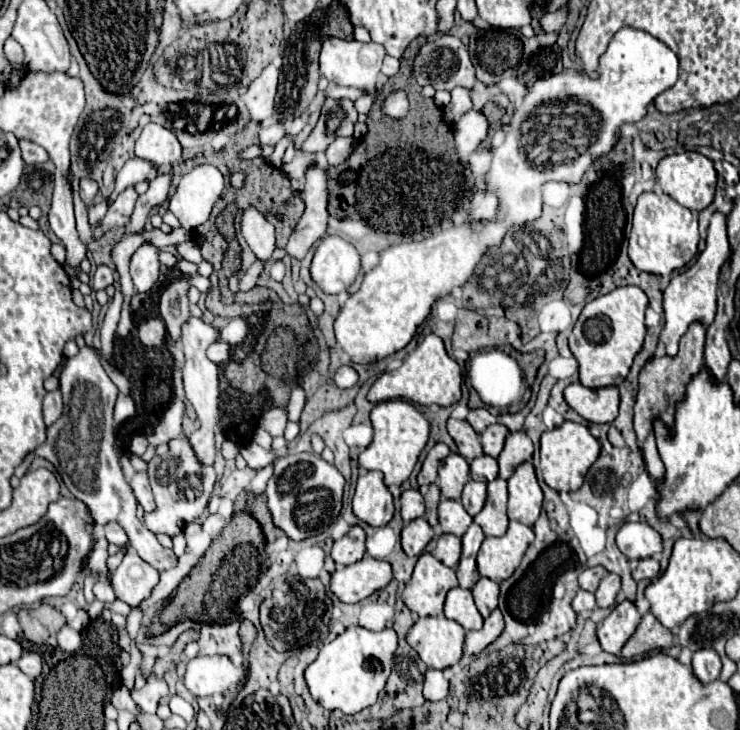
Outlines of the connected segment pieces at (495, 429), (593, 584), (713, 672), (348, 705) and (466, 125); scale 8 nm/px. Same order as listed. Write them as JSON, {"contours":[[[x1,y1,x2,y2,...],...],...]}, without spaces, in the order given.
{"contours":[[[491,424,485,428,485,432,481,434,481,446,483,446,483,452,497,458,503,450,503,444,505,444,505,438,507,438,509,430,503,426,503,424]],[[595,566,595,568,587,568,581,576,579,576,579,586,587,592,595,592,599,588,599,582,601,578,605,576,607,572,601,568,601,566]],[[715,650,695,652,691,666,693,666,693,676,703,684,717,680,719,674,721,674,721,658]],[[361,626,347,628,333,642,323,646,317,660,307,666,305,682,311,696,327,710,341,710,345,714,361,712,363,708,375,704,379,692,385,688,395,650,397,634,391,628,381,632,371,632]],[[469,110,455,126,453,130,455,136,455,148,457,148,457,156,459,162,465,166,467,158,471,152,475,152,475,148,485,140,487,136,487,118,481,112]]]}

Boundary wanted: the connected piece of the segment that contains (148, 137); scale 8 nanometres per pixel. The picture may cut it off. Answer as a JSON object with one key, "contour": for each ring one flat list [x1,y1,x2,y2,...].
{"contour":[[147,124,137,140,135,156,155,166,169,166,181,158,181,144,171,130,159,124]]}

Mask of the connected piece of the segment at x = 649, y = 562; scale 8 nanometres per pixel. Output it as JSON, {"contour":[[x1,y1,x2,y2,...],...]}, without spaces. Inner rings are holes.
{"contour":[[645,558,645,560,639,560,637,568,633,570,633,578,635,580,643,580,643,578,657,578,659,574,659,562,655,558]]}

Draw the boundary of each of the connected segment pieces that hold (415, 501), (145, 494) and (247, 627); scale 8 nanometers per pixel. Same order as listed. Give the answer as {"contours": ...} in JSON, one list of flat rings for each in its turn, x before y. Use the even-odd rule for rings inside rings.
{"contours":[[[405,490,401,494,401,516,403,522,411,522,425,514,425,500,419,490]],[[137,472,131,480,131,488,133,488,137,502,143,506,143,510,147,510,147,512,153,510,153,492,151,492,151,486,149,486,147,472]],[[243,620,241,622,241,630,239,630,239,636,241,636,241,642,243,642,243,654,247,654,251,650,251,644,257,636,255,632,255,626,249,622,249,620]]]}

